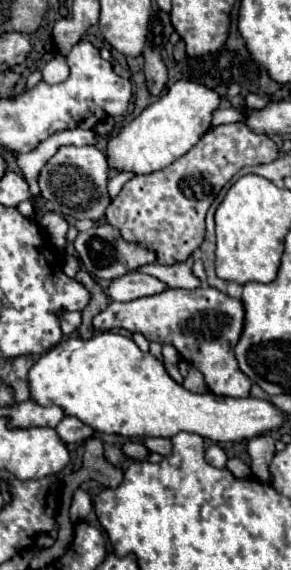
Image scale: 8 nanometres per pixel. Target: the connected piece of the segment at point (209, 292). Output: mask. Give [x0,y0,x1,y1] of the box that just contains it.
[94,286,252,398]

